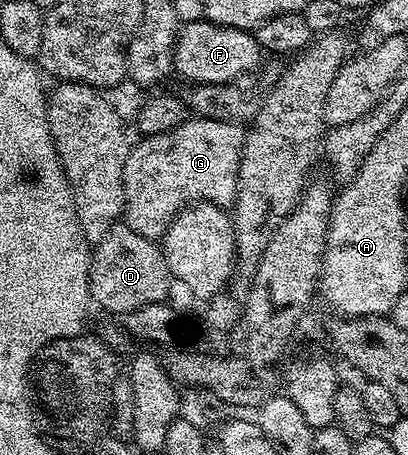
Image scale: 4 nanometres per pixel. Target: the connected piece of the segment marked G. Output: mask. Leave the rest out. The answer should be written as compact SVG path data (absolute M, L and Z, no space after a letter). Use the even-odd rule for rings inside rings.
M189 117L182 125L170 129L166 133L149 135L141 138L140 144L133 146L126 157L126 169L122 173L124 186L123 222L138 237L146 237L153 241L163 240L176 216L185 207L198 203L213 203L215 207L231 208L236 202L238 189L238 171L244 145L245 128L239 123Z

